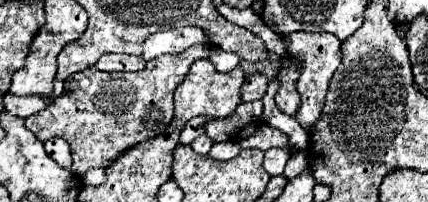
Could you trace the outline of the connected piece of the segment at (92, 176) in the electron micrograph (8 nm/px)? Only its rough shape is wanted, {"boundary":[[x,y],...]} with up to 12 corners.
{"boundary":[[89,169],[81,175],[83,185],[101,185],[105,169]]}

